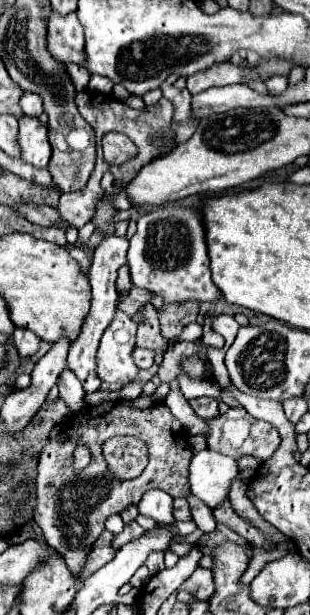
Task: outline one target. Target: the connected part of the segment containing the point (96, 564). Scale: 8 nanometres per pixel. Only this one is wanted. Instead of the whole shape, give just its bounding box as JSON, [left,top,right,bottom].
[77,531,115,583]

